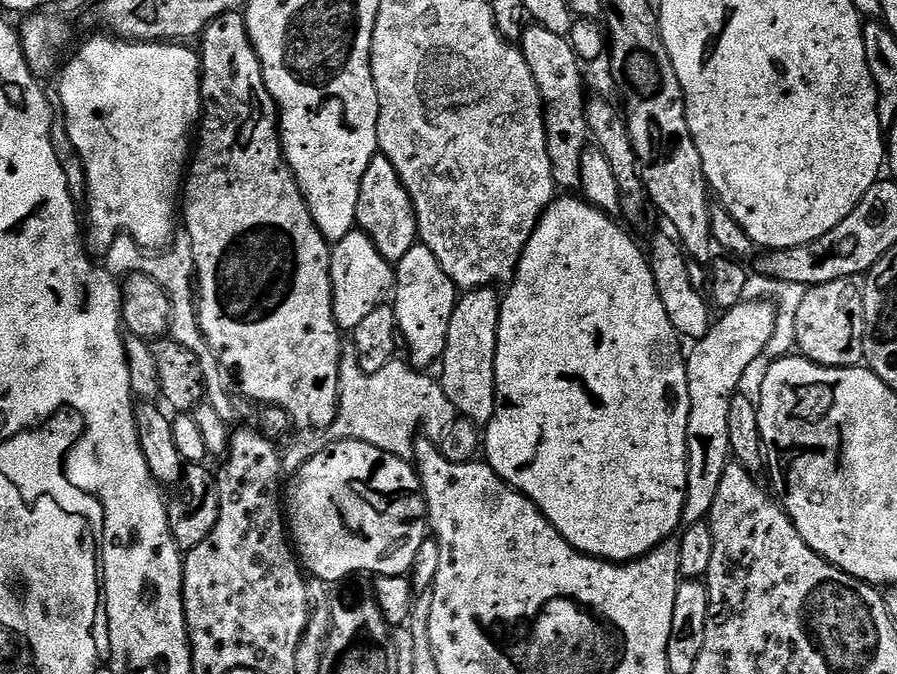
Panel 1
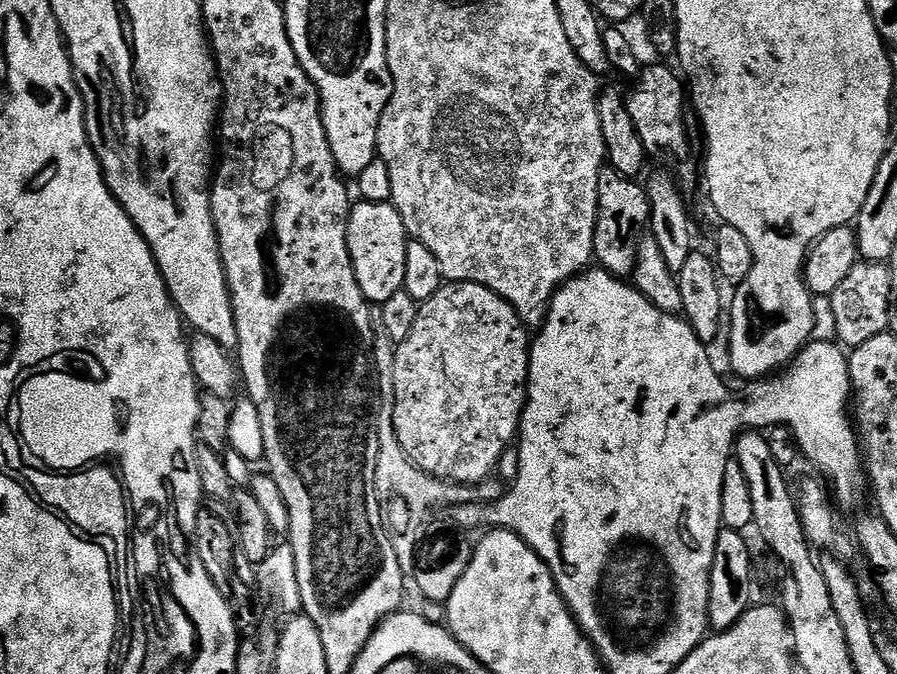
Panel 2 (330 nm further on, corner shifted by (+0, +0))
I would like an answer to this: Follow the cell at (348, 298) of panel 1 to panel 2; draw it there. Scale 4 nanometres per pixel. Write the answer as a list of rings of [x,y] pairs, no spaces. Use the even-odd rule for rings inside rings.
[[[360,202],[355,208],[356,205],[346,216],[346,256],[352,259],[352,272],[356,275],[356,284],[361,294],[370,303],[381,306],[400,288],[403,264],[408,253],[406,229],[391,203]]]

